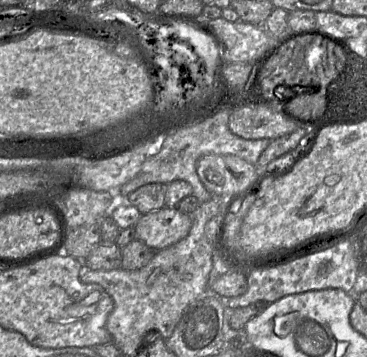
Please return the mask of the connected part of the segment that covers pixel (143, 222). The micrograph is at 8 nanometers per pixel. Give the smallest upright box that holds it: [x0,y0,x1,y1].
[134,207,192,251]

